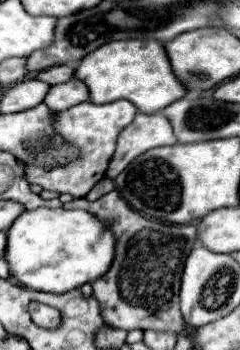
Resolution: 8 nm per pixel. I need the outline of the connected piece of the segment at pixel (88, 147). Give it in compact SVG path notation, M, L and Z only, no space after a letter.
M117 100L117 102L109 102L109 104L93 104L93 102L85 102L85 104L77 104L69 110L63 110L57 114L57 132L69 142L81 148L81 158L63 166L63 168L55 168L55 170L43 170L41 166L25 166L25 174L29 178L31 184L39 184L45 190L53 190L53 192L69 192L73 198L83 198L107 172L107 164L115 152L115 140L119 136L119 132L129 126L133 122L137 114L137 108L133 104L129 104L129 100Z

